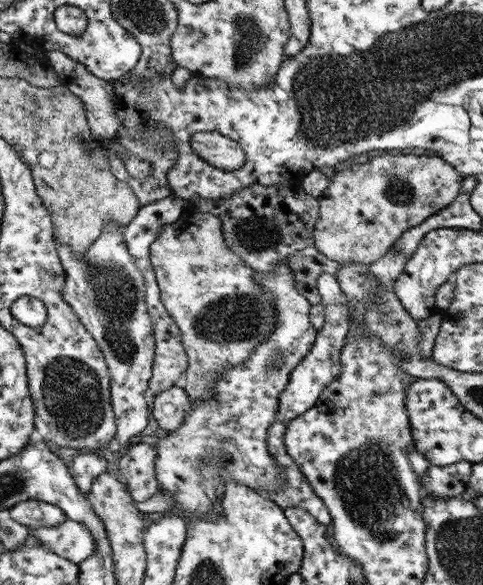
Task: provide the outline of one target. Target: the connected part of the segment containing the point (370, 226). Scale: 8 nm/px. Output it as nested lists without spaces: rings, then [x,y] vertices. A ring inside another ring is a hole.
[[[383,154],[367,163],[336,168],[328,187],[318,198],[319,218],[313,231],[315,246],[322,255],[340,264],[371,264],[392,248],[407,229],[448,207],[460,193],[462,182],[463,177],[445,159],[426,154]]]

